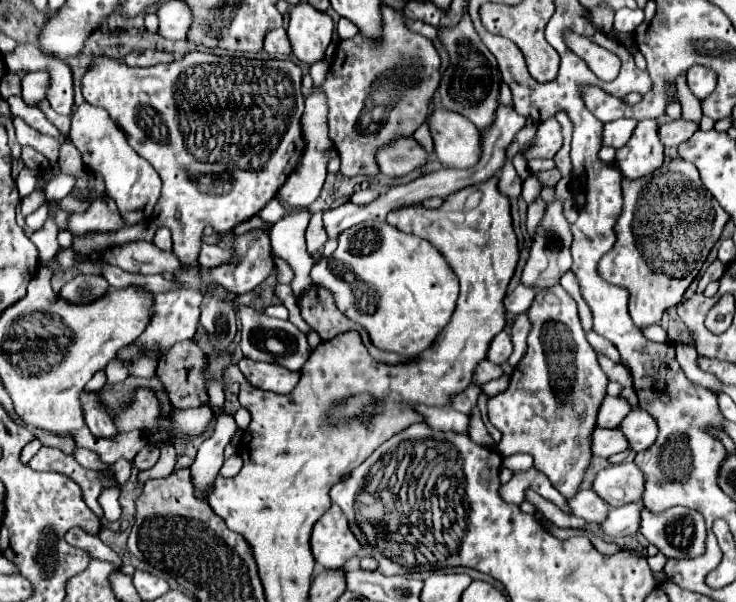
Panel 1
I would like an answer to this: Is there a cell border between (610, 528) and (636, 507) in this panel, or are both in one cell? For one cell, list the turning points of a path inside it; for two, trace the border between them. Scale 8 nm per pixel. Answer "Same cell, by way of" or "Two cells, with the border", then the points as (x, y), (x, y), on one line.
Same cell, by way of (624, 520)

